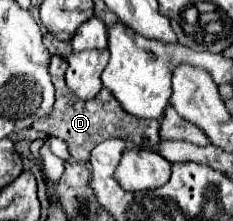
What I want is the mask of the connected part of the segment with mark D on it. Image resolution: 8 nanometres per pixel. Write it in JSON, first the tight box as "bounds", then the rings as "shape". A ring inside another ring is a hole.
{"bounds":[32,55,160,163],"shape":[[[52,55],[50,73],[52,73],[52,83],[56,85],[56,105],[54,105],[54,113],[48,119],[38,119],[32,123],[32,127],[36,131],[44,131],[48,135],[54,135],[54,137],[66,141],[70,155],[80,163],[88,163],[90,151],[106,139],[130,139],[138,147],[156,149],[158,139],[160,139],[160,135],[158,135],[160,123],[154,123],[154,121],[146,123],[144,119],[134,119],[134,115],[126,115],[126,111],[122,111],[122,107],[118,107],[114,95],[110,95],[110,91],[106,91],[106,87],[92,101],[78,99],[66,87],[66,81],[64,81],[66,67],[68,67],[66,59]]]}

